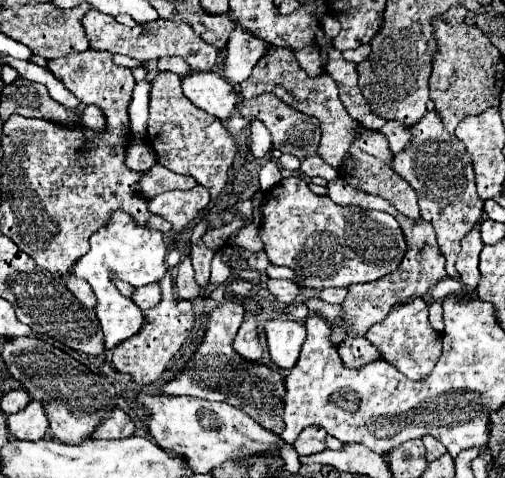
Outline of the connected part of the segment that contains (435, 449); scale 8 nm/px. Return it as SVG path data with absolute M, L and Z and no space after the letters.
M424 436L422 442L424 442L424 446L426 446L426 460L428 460L428 462L434 462L436 458L440 458L440 456L446 454L446 448L444 448L436 438Z

